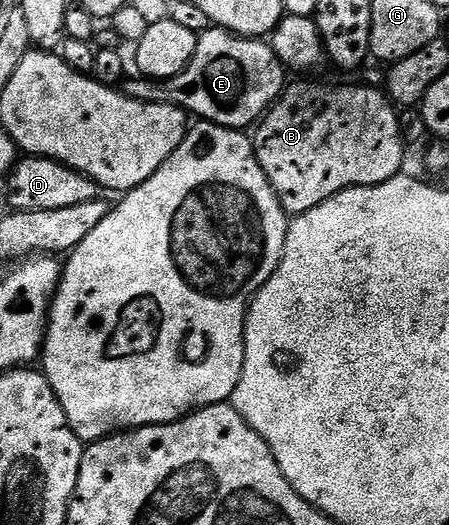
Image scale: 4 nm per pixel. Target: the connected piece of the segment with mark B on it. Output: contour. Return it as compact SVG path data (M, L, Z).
M295 82L286 87L283 93L271 103L266 114L253 130L253 145L255 155L261 164L261 172L269 180L277 200L283 205L283 211L288 216L298 216L317 208L325 200L329 200L334 194L339 194L342 190L348 190L350 186L376 186L382 182L388 182L395 178L404 169L403 166L403 129L399 126L400 115L397 113L396 103L382 89L374 90L371 86L326 86L323 82Z

